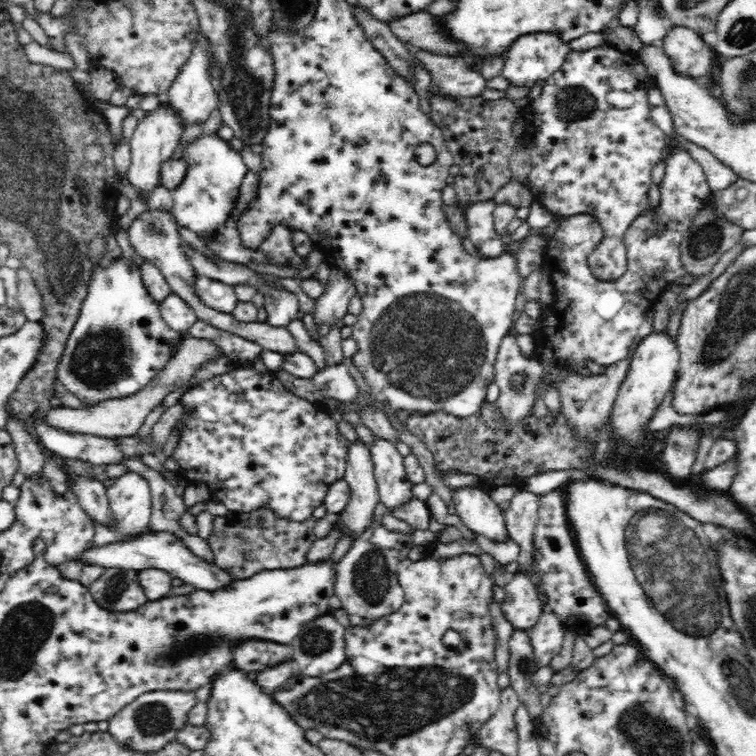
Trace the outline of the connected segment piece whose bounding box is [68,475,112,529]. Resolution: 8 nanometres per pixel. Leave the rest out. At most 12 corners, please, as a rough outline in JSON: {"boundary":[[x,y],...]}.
{"boundary":[[77,475],[78,501],[90,518],[110,529],[107,488]]}

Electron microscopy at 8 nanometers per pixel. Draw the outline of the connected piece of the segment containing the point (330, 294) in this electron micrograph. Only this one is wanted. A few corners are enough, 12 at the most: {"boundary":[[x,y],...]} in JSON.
{"boundary":[[332,267],[313,318],[336,325],[356,296],[356,285]]}

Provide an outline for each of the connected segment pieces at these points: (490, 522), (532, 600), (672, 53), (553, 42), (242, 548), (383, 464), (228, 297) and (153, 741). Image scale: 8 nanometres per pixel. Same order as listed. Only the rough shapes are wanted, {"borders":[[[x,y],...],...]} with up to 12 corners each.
{"borders":[[[480,488],[452,492],[455,514],[474,534],[510,539],[504,510]],[[528,574],[504,586],[501,610],[514,630],[530,630],[543,613]],[[686,25],[662,40],[678,73],[694,80],[713,68],[712,50]],[[552,30],[523,33],[504,54],[501,76],[532,88],[566,60]],[[269,506],[216,515],[214,563],[246,580],[298,568],[316,517]],[[378,436],[370,450],[379,500],[414,500],[404,457]],[[198,274],[192,281],[202,304],[231,314],[233,285]],[[183,689],[142,693],[107,731],[136,750],[176,741],[199,703]]]}

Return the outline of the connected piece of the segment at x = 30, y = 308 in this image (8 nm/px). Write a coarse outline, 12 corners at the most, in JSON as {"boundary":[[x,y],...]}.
{"boundary":[[26,267],[16,269],[18,304],[28,321],[43,317],[42,296]]}

